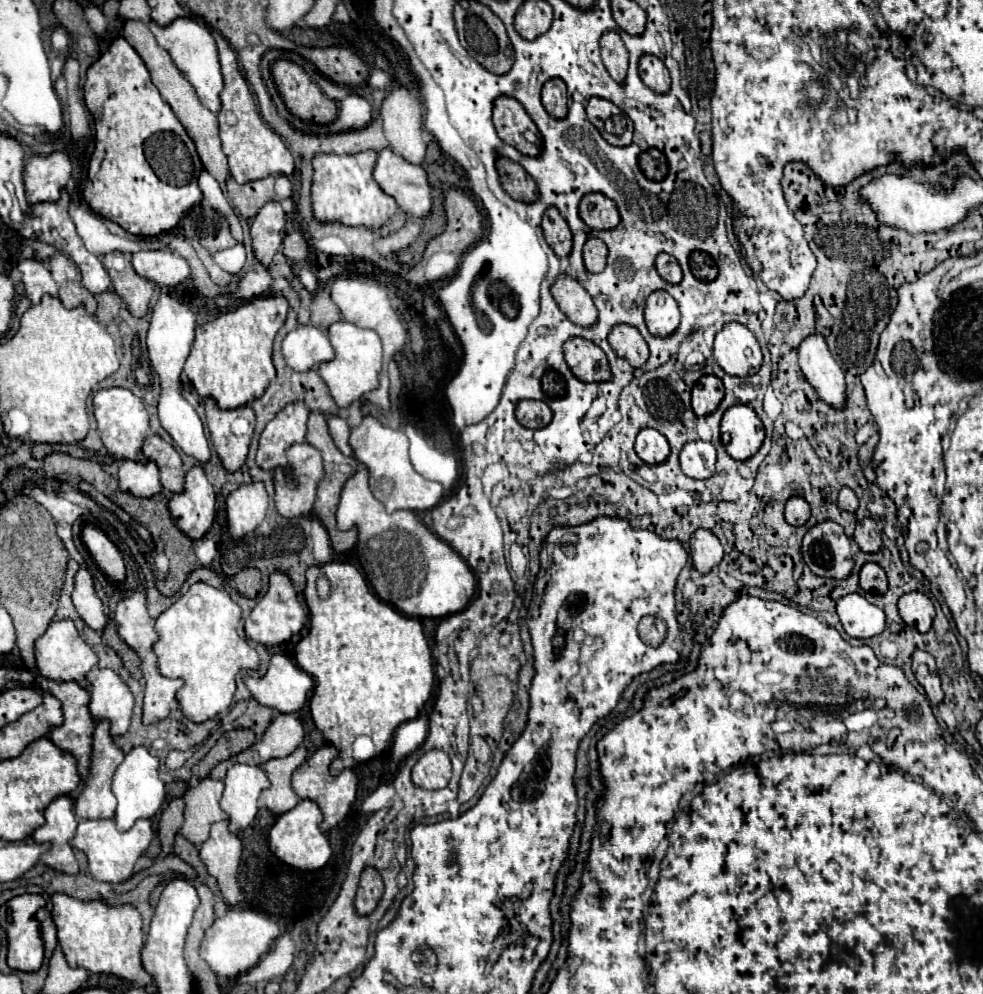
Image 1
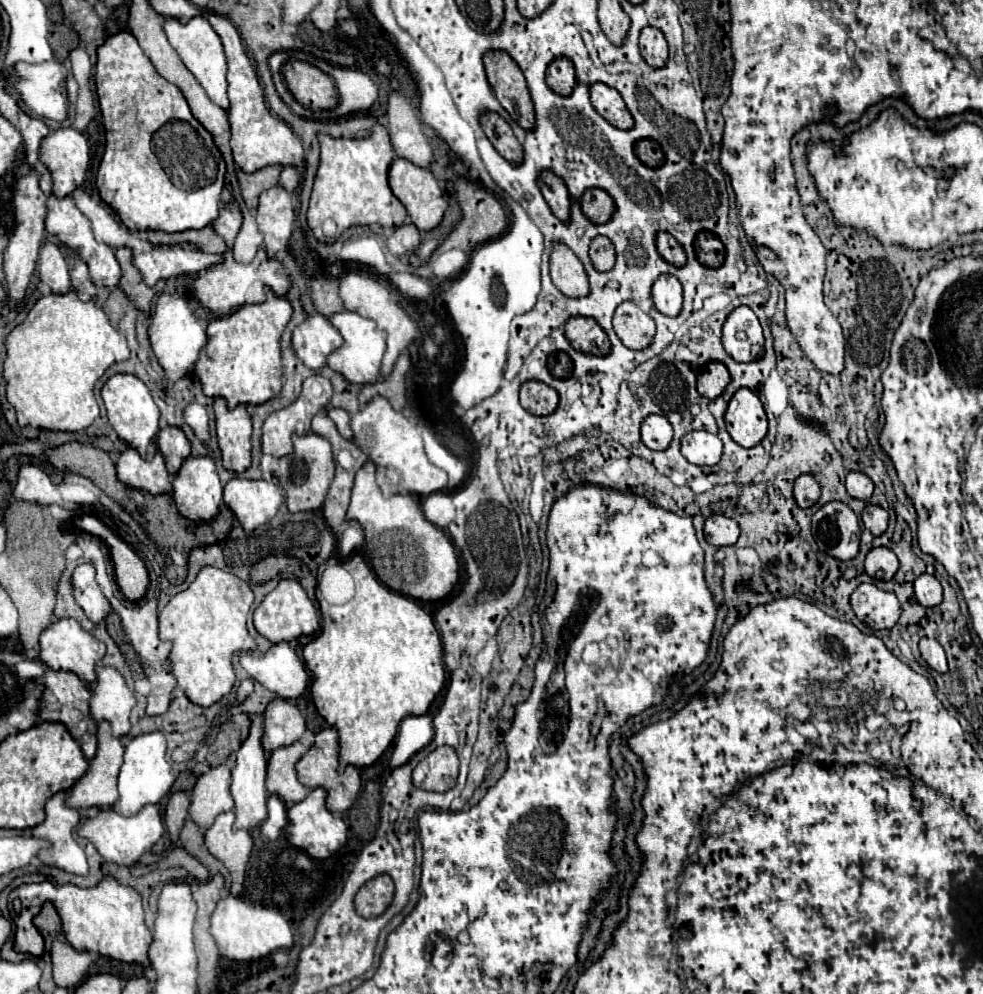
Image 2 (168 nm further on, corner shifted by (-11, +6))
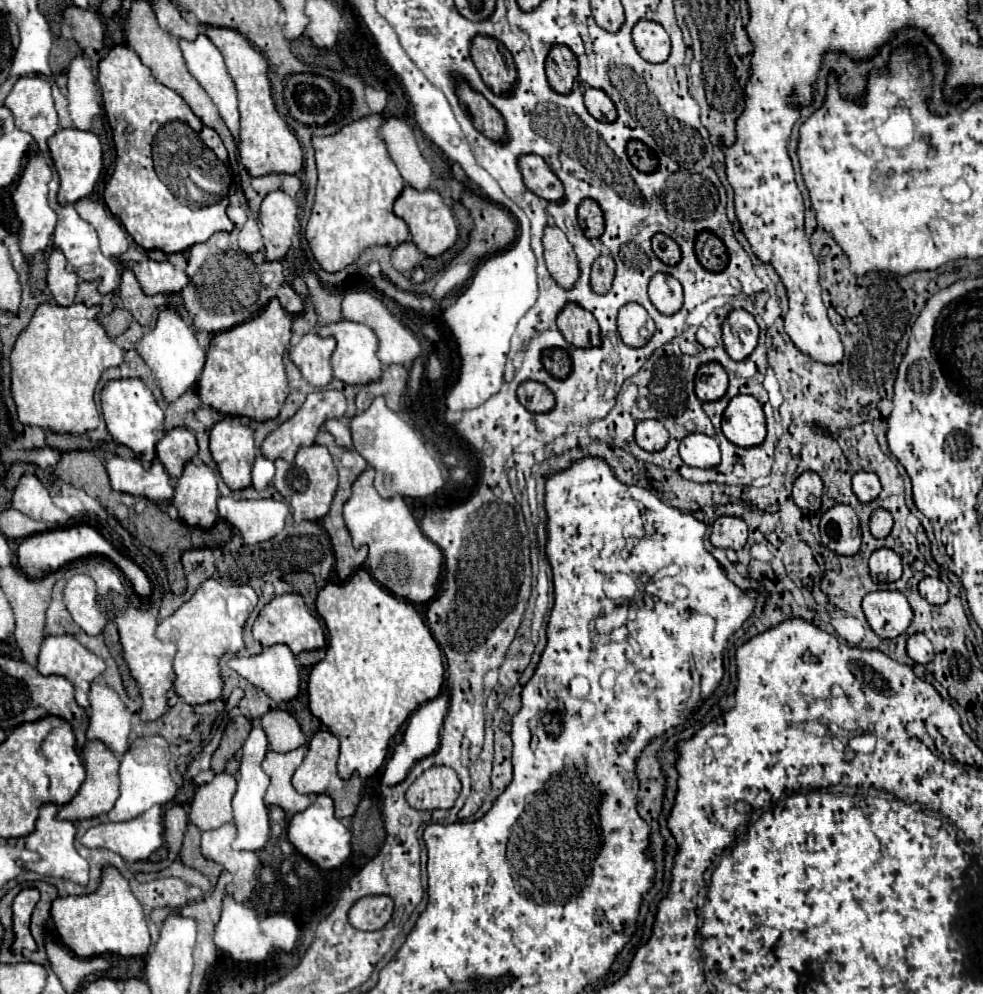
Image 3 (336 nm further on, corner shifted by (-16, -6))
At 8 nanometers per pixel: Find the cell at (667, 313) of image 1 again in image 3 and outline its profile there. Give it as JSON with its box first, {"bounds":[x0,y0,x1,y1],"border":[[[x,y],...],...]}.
{"bounds":[648,274,684,316],"border":[[[656,274],[656,278],[652,278],[648,286],[648,296],[656,306],[656,310],[664,316],[676,314],[684,302],[684,292],[680,282],[668,274]]]}

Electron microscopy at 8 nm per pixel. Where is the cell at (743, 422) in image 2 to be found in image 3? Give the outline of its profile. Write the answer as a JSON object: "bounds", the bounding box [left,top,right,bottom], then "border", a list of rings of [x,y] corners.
{"bounds":[722,396,766,448],"border":[[[734,396],[722,418],[724,436],[742,448],[760,446],[766,438],[766,418],[754,396]]]}

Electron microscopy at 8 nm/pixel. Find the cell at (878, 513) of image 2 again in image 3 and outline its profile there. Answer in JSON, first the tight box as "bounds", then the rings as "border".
{"bounds":[870,510,892,538],"border":[[[874,510],[870,516],[870,532],[874,538],[886,538],[892,532],[892,514],[888,510]]]}

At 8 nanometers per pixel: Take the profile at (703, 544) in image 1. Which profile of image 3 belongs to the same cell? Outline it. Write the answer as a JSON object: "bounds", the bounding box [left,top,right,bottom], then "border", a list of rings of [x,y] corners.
{"bounds":[710,516,748,550],"border":[[[722,516],[712,524],[712,534],[710,534],[710,542],[716,548],[724,548],[724,550],[742,550],[748,538],[748,530],[746,524],[740,522],[740,518],[728,518]]]}

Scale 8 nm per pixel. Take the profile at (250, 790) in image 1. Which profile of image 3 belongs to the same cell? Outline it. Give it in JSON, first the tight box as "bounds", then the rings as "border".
{"bounds":[232,726,270,850],"border":[[[254,726],[244,748],[242,748],[242,758],[240,758],[240,768],[236,774],[238,780],[238,790],[232,798],[232,808],[234,808],[234,822],[238,826],[238,836],[234,840],[236,850],[262,850],[264,844],[268,842],[270,834],[270,818],[268,818],[268,808],[264,806],[264,794],[270,786],[270,778],[262,770],[262,760],[266,758],[268,752],[268,740],[262,730],[262,726]]]}

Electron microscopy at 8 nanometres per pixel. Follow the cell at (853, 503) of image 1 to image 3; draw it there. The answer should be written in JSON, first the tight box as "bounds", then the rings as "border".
{"bounds":[852,472,882,504],"border":[[[856,472],[852,476],[852,490],[854,494],[858,496],[858,500],[862,504],[868,504],[872,500],[878,498],[882,486],[880,486],[880,480],[876,474],[870,474],[870,472]]]}

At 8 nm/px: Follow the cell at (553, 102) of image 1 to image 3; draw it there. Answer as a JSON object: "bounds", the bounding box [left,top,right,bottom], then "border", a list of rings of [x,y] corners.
{"bounds":[546,46,578,94],"border":[[[554,46],[546,58],[546,76],[558,94],[570,94],[578,76],[576,56],[566,46]]]}

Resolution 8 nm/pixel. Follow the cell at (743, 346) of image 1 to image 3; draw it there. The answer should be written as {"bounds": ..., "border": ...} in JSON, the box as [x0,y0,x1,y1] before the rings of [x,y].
{"bounds":[724,310,758,360],"border":[[[732,310],[724,320],[724,348],[732,360],[748,358],[758,346],[758,324],[746,310]]]}

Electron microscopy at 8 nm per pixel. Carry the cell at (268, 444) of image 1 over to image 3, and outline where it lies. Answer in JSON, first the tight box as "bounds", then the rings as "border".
{"bounds":[262,388,346,462],"border":[[[322,388],[322,390],[316,390],[312,394],[308,394],[306,402],[300,406],[300,410],[290,418],[286,420],[284,424],[280,424],[264,442],[262,442],[262,456],[266,456],[268,460],[286,460],[286,462],[292,462],[298,448],[300,446],[312,446],[314,444],[314,438],[320,430],[320,426],[330,420],[330,418],[342,418],[346,412],[346,398],[342,392],[338,390],[328,390],[328,388]]]}

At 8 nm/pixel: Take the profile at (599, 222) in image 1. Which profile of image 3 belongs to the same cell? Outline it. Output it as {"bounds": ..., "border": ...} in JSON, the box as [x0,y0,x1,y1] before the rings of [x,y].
{"bounds":[578,200,606,238],"border":[[[584,200],[578,206],[578,222],[588,238],[600,238],[604,228],[606,228],[604,214],[602,214],[596,200]]]}

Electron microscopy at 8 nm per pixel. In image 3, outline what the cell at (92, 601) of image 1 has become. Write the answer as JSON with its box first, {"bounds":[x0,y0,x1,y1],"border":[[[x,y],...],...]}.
{"bounds":[64,574,106,634],"border":[[[86,574],[72,576],[64,588],[64,602],[74,622],[86,634],[100,634],[104,630],[106,618],[96,606],[96,586],[90,576]]]}

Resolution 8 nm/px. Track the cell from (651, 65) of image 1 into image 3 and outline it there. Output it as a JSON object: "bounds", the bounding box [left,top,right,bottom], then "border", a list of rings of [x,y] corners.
{"bounds":[632,22,670,64],"border":[[[638,22],[632,30],[632,38],[638,54],[652,64],[666,62],[670,56],[670,38],[666,30],[656,22]]]}

